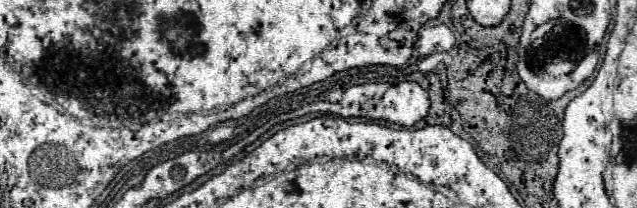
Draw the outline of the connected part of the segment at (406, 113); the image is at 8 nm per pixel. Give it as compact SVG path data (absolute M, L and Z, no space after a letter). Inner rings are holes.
M404 81L404 83L366 83L362 85L354 85L348 87L342 95L342 99L338 103L328 103L328 101L320 101L320 103L310 103L306 105L306 113L334 113L340 117L366 117L366 119L382 119L382 121L390 121L402 127L412 127L416 121L424 119L428 115L430 109L430 99L428 93L412 81Z

